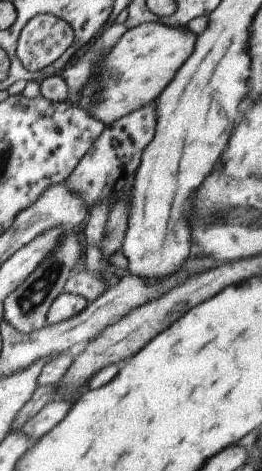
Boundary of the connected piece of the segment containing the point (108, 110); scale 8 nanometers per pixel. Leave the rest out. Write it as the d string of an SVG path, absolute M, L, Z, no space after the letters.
M146 22L130 28L112 47L105 64L97 73L103 90L97 95L99 102L90 115L109 126L114 125L116 120L121 120L124 116L156 102L162 91L176 77L178 69L194 53L196 41L198 35L186 26Z

